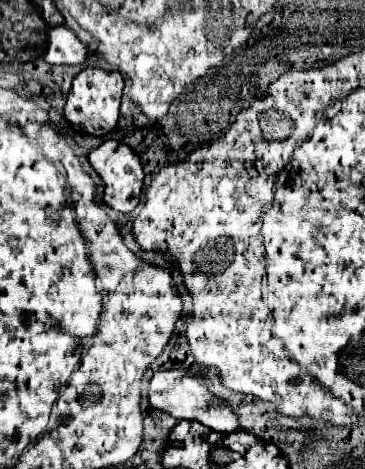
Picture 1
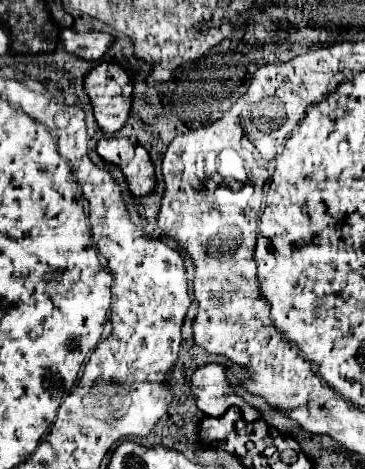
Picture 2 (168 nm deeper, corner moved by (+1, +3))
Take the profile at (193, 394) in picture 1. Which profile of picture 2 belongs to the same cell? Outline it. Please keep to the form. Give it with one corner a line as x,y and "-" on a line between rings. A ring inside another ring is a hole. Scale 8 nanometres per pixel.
205,364
199,366
193,372
191,378
191,394
195,398
197,408
205,416
223,416
223,412
229,406
241,408
243,420
253,422
259,418
259,412
255,412
251,406
247,406
231,388
231,384
225,378
225,368
221,364

